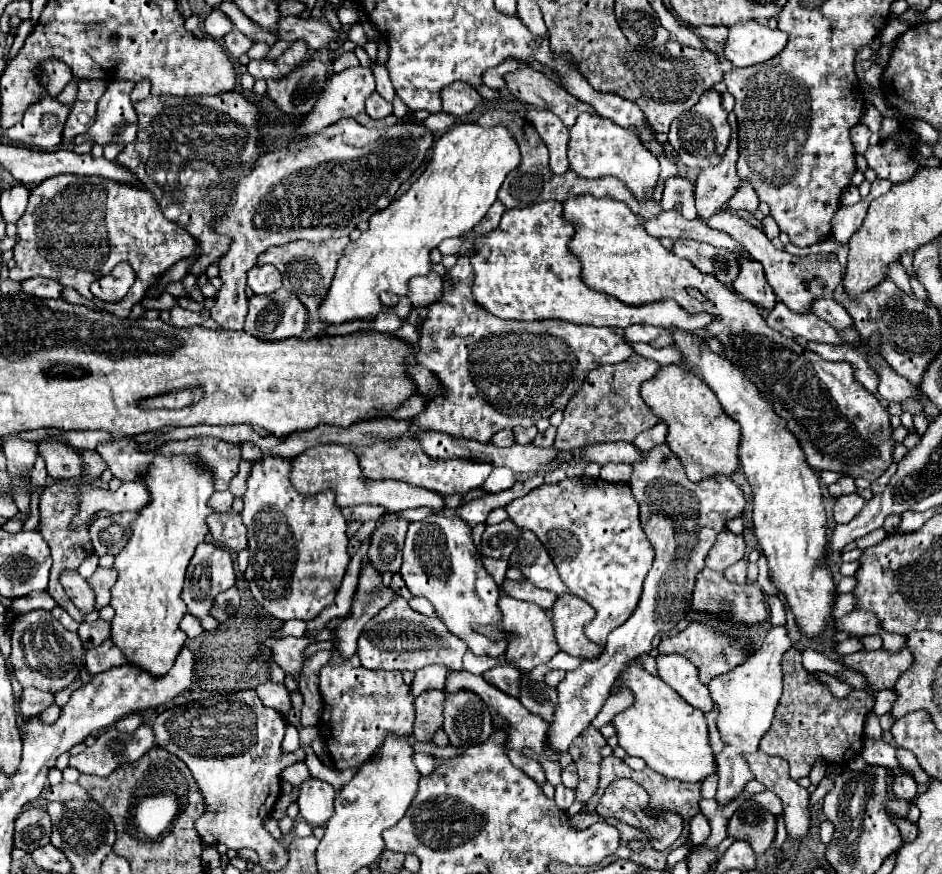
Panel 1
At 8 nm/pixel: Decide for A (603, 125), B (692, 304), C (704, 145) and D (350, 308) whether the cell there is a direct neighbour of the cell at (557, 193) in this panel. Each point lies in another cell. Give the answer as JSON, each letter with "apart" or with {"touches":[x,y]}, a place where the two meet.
{"A":{"touches":[616,178]},"B":{"touches":[610,198]},"C":"apart","D":{"touches":[516,144]}}

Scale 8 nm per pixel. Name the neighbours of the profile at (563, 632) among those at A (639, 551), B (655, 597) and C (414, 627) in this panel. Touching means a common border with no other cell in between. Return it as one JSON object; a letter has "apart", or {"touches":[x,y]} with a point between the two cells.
{"A":{"touches":[589,620]},"B":{"touches":[596,657]},"C":"apart"}

